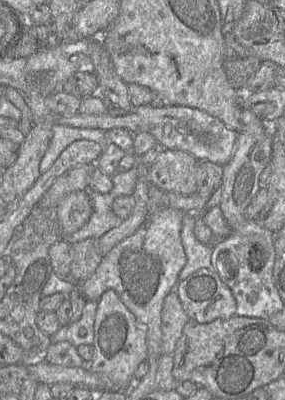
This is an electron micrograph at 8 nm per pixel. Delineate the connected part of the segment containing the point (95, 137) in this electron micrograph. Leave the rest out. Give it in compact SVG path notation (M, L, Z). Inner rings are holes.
M55 123L48 149L40 163L40 174L48 171L60 156L61 152L77 140L89 140L105 148L109 140L105 131L100 129L73 128Z

